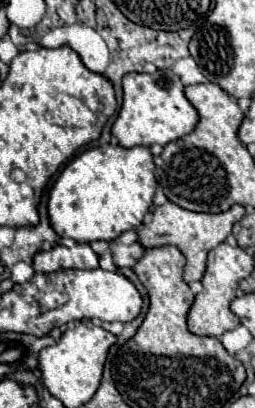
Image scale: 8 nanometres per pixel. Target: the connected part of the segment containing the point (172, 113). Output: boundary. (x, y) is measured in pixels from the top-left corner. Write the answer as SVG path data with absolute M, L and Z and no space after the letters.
M159 69L155 73L127 73L123 77L123 105L113 123L111 133L119 139L121 147L135 145L167 145L183 135L191 133L199 121L199 113L185 97L185 85L171 69Z

